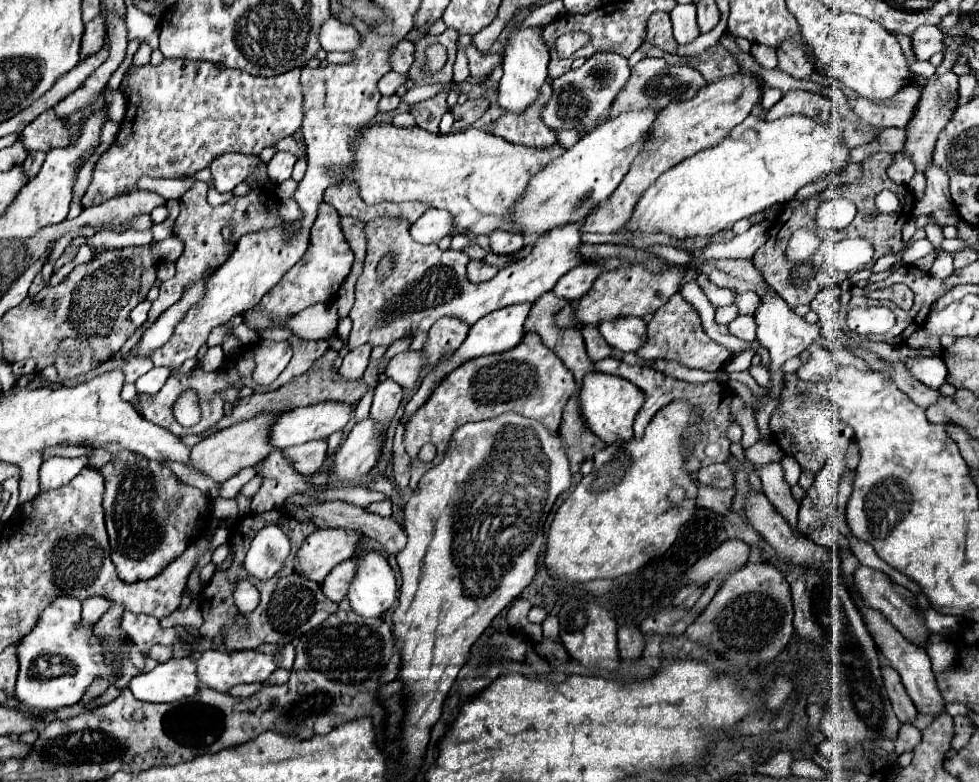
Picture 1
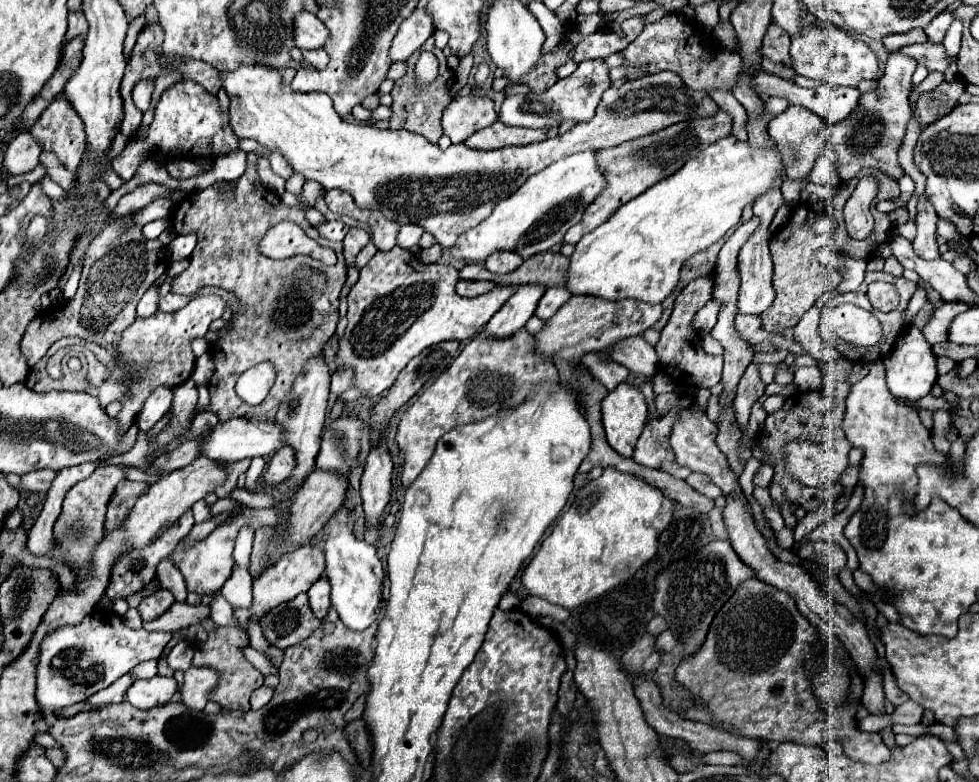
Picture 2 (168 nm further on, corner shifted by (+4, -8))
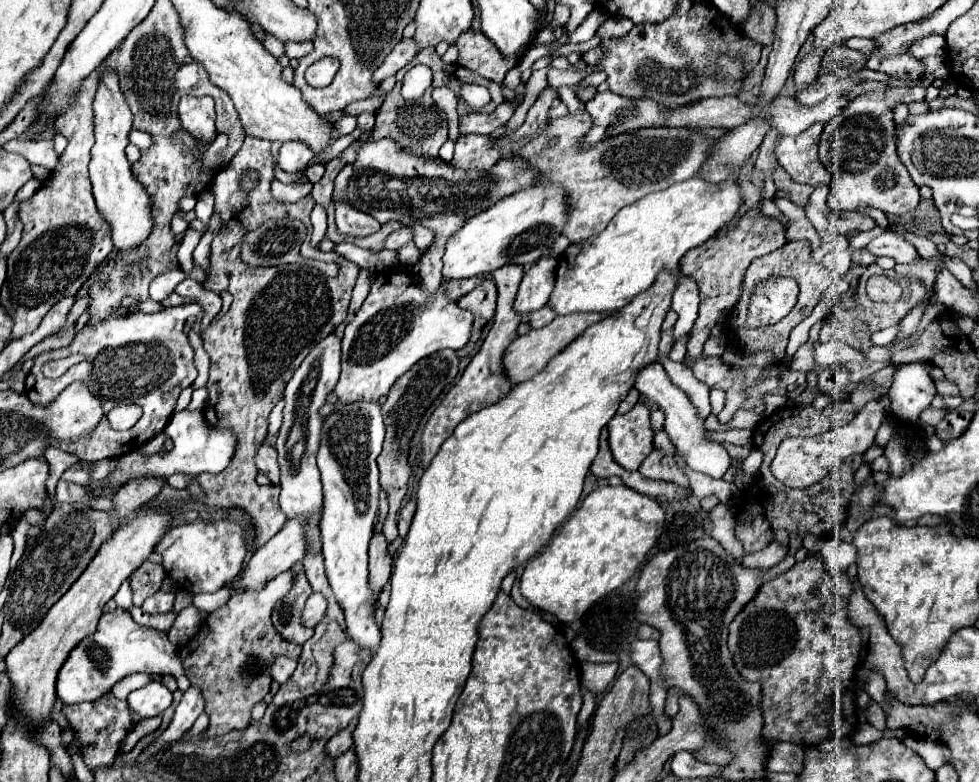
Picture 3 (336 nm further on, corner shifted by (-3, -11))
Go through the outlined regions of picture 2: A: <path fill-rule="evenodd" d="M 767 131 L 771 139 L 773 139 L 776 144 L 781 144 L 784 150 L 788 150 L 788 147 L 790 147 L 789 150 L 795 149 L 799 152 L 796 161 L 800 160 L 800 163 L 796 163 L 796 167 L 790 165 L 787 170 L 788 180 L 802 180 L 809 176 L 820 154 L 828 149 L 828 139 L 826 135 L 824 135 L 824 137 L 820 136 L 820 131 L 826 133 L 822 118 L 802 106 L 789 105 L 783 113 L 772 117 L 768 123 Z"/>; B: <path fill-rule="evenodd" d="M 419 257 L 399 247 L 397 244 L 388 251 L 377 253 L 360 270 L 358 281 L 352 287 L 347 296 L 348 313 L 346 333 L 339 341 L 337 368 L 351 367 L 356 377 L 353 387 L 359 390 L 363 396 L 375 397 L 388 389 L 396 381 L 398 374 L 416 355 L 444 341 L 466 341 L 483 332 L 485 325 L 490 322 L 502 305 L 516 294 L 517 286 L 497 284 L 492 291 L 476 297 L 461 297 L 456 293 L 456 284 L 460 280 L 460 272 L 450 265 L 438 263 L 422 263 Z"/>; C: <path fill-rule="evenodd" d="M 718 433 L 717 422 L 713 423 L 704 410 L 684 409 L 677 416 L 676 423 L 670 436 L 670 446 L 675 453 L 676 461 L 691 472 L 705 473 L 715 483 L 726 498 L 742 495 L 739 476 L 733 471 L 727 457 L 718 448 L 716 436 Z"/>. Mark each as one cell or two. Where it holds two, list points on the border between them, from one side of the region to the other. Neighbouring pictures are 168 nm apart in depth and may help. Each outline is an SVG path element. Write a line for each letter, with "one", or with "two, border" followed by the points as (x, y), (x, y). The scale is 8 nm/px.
A: one
B: one
C: one

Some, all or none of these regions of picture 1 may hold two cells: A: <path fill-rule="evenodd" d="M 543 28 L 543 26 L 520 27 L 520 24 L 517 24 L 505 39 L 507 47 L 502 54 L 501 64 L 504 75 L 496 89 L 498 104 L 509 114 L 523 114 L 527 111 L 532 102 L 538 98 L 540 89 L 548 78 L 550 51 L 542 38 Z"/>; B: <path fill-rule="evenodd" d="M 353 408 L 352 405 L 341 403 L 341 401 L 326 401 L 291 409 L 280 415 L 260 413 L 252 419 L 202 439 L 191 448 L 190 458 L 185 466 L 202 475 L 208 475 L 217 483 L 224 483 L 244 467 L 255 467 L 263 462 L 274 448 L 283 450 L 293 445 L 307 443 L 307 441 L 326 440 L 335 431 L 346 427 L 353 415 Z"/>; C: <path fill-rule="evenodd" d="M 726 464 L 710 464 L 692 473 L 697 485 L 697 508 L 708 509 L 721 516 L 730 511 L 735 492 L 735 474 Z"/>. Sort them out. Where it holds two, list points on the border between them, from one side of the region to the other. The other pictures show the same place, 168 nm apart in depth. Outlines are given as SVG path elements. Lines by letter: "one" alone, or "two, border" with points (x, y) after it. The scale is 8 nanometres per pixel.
A: one
B: two, border (277, 415), (268, 432), (268, 439), (274, 447)
C: two, border (697, 472), (696, 476), (706, 485), (717, 488), (733, 488)

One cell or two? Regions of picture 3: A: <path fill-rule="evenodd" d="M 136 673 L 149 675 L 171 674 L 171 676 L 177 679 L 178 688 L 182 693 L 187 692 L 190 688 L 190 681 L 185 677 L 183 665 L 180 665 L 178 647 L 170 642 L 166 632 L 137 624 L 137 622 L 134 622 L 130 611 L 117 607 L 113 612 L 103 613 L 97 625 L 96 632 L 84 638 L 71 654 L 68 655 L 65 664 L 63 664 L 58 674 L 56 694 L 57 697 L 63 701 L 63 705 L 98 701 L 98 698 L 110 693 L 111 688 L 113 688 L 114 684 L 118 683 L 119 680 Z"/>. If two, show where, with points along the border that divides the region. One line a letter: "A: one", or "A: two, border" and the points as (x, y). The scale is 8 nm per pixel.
A: one

